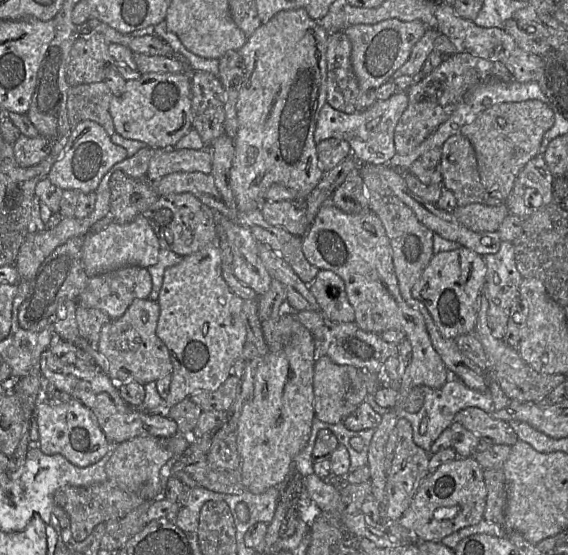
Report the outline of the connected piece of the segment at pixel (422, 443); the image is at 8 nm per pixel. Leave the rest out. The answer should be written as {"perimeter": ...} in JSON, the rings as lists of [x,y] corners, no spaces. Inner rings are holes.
{"perimeter":[[[450,377],[444,386],[439,389],[432,389],[426,386],[420,387],[422,387],[424,395],[424,404],[422,408],[415,413],[398,410],[398,418],[405,418],[410,422],[413,429],[414,443],[429,454],[432,444],[446,428],[451,426],[456,413],[468,407],[476,407],[488,413],[493,411],[493,399],[489,387],[487,391],[480,392],[469,388],[461,380],[455,377]],[[424,417],[428,417],[428,426],[426,433],[421,434],[419,427],[420,422]]]}

